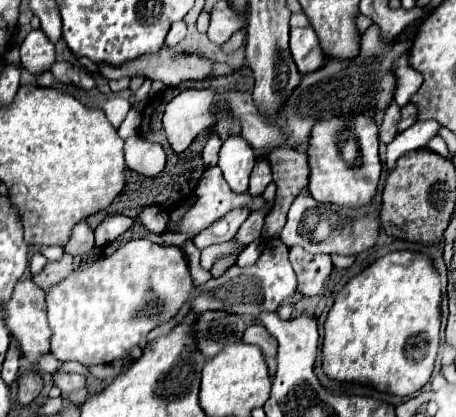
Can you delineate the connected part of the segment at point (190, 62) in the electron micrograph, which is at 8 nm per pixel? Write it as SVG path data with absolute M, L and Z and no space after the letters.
M163 47L161 53L139 57L137 61L131 61L129 65L121 65L121 67L99 65L99 69L103 77L107 79L143 75L153 81L163 81L169 87L177 87L181 81L205 79L211 71L211 63L197 53L175 55L169 47Z

